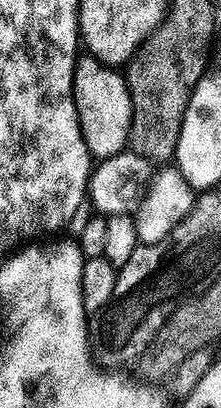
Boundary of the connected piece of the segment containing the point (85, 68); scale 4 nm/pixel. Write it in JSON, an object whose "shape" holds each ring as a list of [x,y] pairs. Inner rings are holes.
{"shape":[[[93,57],[79,58],[74,64],[74,100],[82,136],[95,160],[111,159],[127,150],[130,127],[132,131],[135,126],[134,102],[130,86],[115,68],[107,67]]]}

